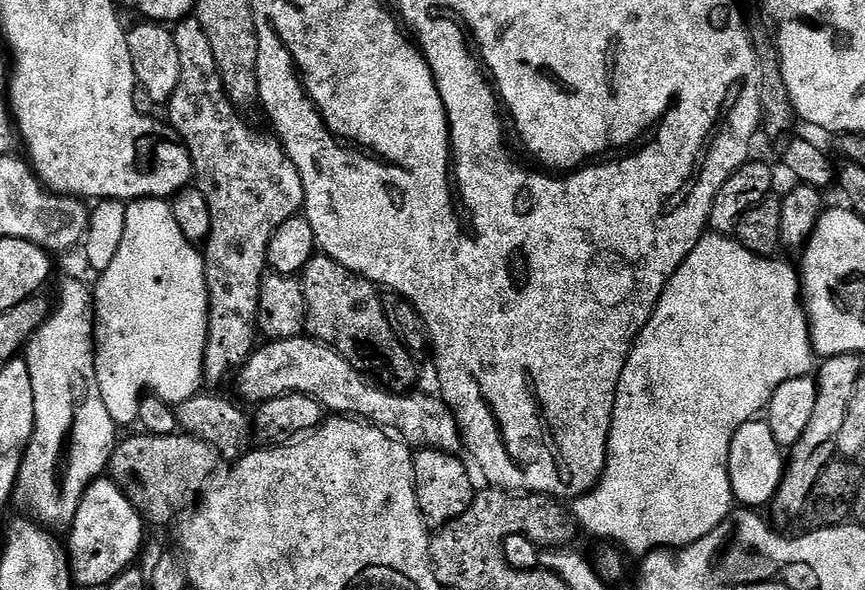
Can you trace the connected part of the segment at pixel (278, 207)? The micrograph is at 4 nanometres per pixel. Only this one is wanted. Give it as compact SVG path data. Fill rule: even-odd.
M194 18L182 20L175 25L174 35L182 72L172 99L166 105L166 111L168 111L166 120L172 131L188 147L188 153L192 159L195 187L202 190L202 195L205 196L206 203L210 206L210 230L212 232L202 248L209 294L208 337L204 354L203 383L209 386L209 384L220 384L223 380L231 381L240 371L241 366L252 357L257 347L256 315L260 301L260 287L268 268L270 238L274 238L274 230L278 230L282 222L286 222L303 209L304 187L298 170L286 154L284 145L279 139L272 134L267 136L264 132L255 132L240 117L243 115L236 105L229 100L220 71L214 62L214 50L210 50L210 42L200 23Z

